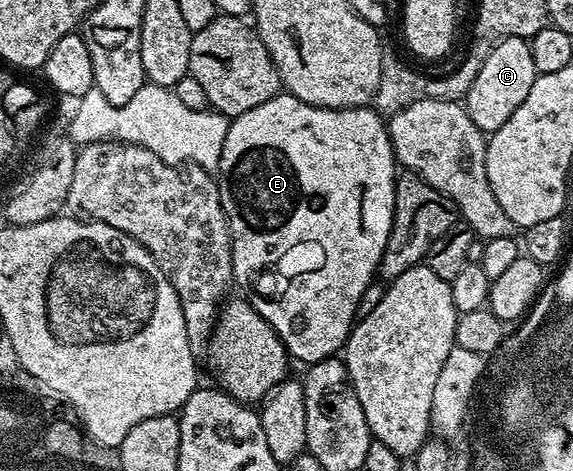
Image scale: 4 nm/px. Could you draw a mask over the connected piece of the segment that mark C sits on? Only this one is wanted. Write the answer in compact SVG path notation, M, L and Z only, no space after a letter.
M506 37L500 40L489 52L489 56L474 78L473 85L462 100L468 109L474 126L485 134L491 134L499 130L510 119L510 114L522 106L526 94L530 94L530 86L534 86L537 78L537 70L534 66L534 58L530 58L530 46L528 40L522 37Z

